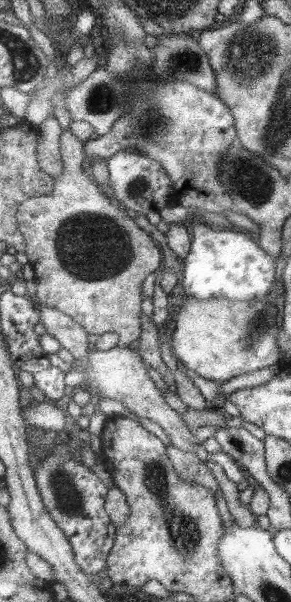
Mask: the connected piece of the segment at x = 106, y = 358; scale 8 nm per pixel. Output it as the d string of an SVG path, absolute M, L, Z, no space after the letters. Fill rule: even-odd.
M115 346L106 351L89 350L85 363L77 363L75 360L71 363L72 368L66 372L64 386L80 387L94 392L99 398L108 398L121 403L133 415L149 419L159 425L171 441L171 445L182 452L194 453L195 446L201 444L193 436L195 428L187 427L182 422L180 414L175 413L161 398L160 391L153 386L135 349L127 348L127 346L125 348Z

